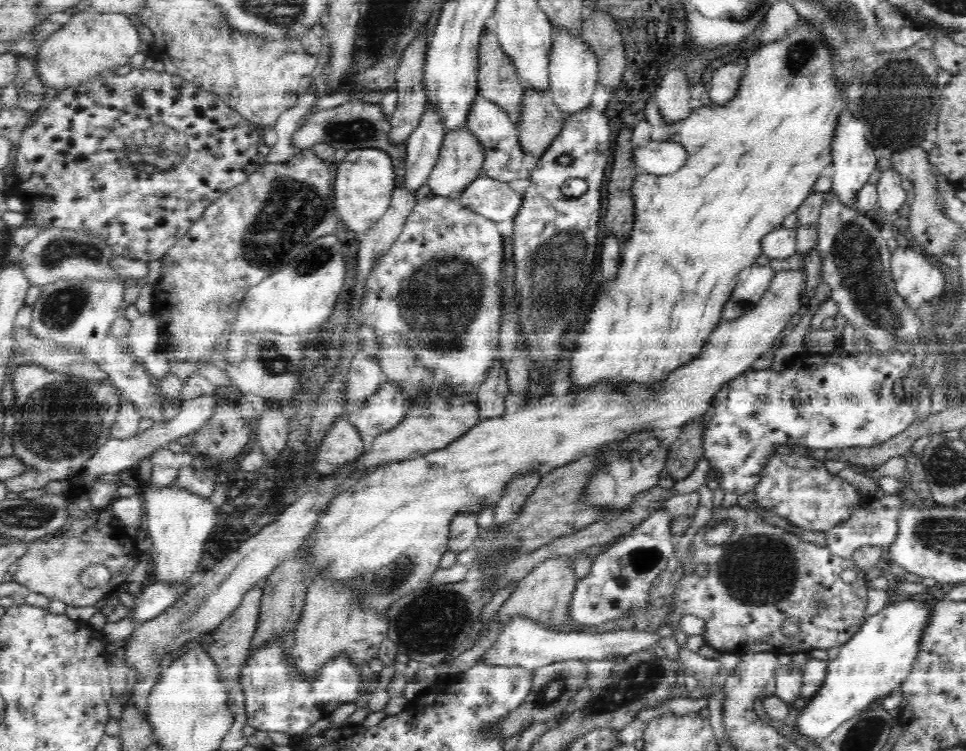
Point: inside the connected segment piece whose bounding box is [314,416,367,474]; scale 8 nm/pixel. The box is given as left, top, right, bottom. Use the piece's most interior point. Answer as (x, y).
(343, 442)

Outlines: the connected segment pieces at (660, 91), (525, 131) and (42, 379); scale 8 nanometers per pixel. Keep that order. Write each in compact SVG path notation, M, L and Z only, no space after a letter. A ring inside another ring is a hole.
M675 68L665 75L655 92L655 101L663 120L674 124L688 118L696 106L690 97L690 88L691 84L682 69Z
M526 88L523 92L523 107L519 114L517 126L520 128L519 143L524 153L534 155L534 158L542 158L546 150L550 148L555 140L555 135L562 131L563 123L566 122L568 115L563 114L554 101L550 91L538 91L536 89Z
M36 363L20 364L14 374L14 390L16 390L16 404L14 404L14 418L22 418L22 422L16 424L16 434L10 437L13 444L13 456L22 461L24 472L16 475L14 479L6 479L5 485L8 491L16 493L30 490L31 488L43 488L51 480L71 479L79 472L79 465L92 452L101 449L111 437L110 430L114 427L118 413L119 398L122 398L121 390L118 390L110 377L101 381L90 381L89 378L79 378L66 373L48 370Z

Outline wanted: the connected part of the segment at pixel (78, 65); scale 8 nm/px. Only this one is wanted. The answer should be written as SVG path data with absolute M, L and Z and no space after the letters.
M92 10L74 13L67 24L48 35L38 46L35 72L44 85L50 88L61 91L66 87L74 87L92 78L106 76L115 72L120 65L128 64L130 58L138 52L141 38L140 29L124 13L98 13Z

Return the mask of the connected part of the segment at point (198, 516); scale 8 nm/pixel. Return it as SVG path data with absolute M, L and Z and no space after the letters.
M167 484L162 488L148 488L144 492L144 525L148 526L148 536L152 537L152 561L155 579L158 582L181 583L197 581L205 544L219 518L214 504L205 495L190 491L179 484Z

